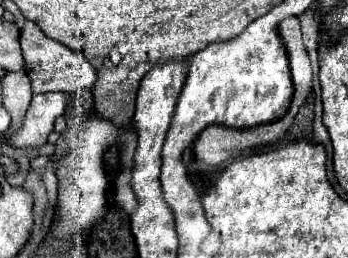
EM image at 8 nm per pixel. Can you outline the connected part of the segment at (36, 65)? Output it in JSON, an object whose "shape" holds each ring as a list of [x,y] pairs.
{"shape":[[[26,21],[24,27],[20,29],[20,43],[22,43],[24,61],[26,61],[26,73],[32,81],[34,93],[62,91],[79,94],[82,90],[90,89],[94,85],[96,71],[92,69],[92,65],[74,49],[46,37],[34,21]]]}

